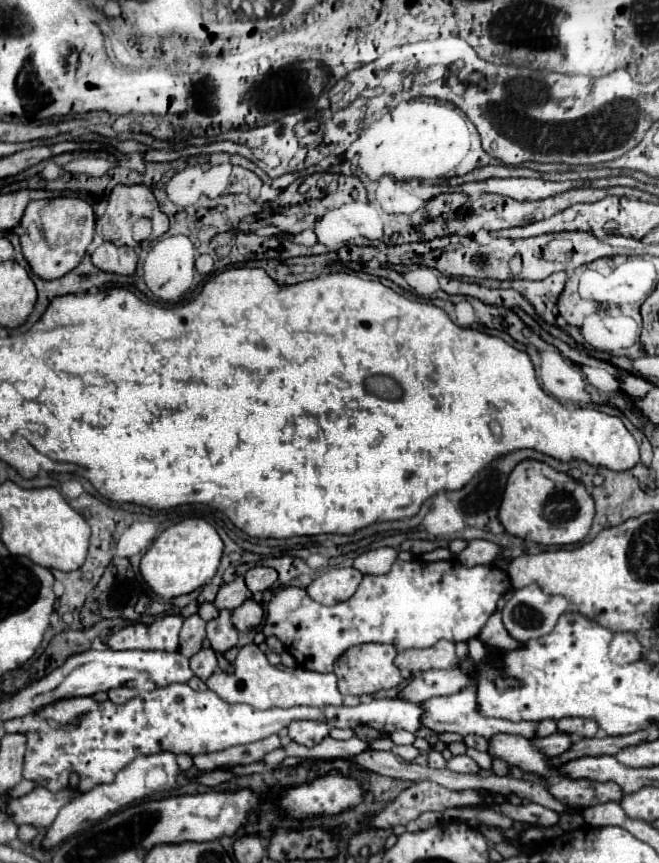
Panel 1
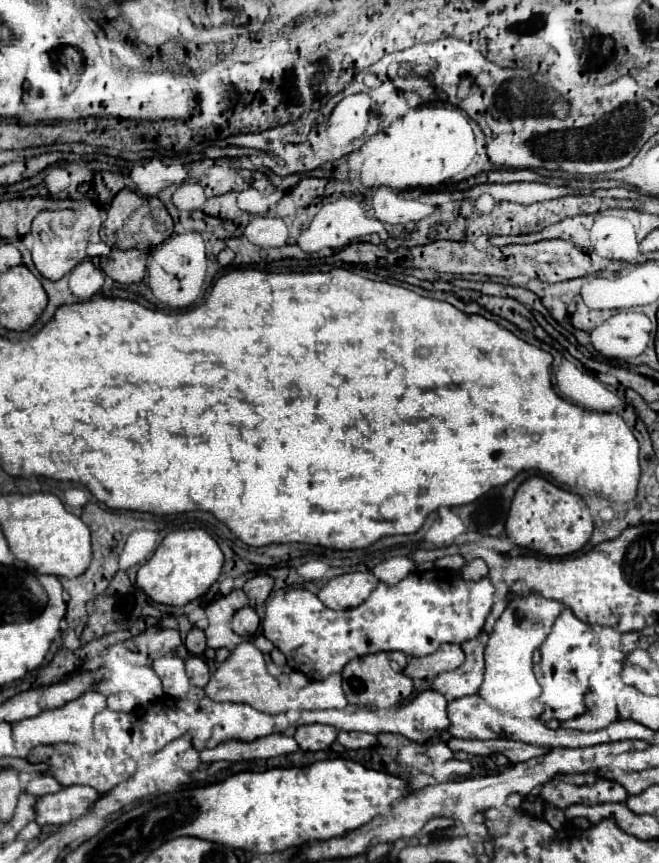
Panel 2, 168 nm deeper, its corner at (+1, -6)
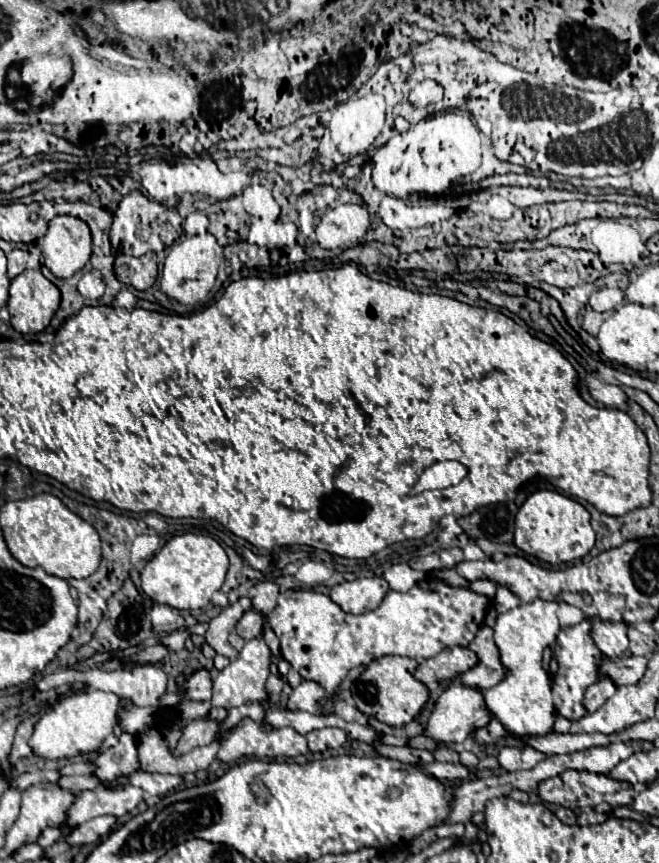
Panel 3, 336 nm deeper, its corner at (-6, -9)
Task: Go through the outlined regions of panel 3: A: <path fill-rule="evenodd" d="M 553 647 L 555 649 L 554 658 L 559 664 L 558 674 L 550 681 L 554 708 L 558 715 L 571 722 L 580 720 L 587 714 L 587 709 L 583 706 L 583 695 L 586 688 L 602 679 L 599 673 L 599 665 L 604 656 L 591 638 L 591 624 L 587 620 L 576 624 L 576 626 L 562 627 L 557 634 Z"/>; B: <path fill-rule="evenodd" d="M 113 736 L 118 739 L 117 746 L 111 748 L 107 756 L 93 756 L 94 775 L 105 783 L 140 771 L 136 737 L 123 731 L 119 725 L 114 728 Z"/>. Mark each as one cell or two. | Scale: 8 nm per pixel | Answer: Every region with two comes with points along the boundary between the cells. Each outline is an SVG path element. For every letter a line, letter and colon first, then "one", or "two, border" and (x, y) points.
A: one
B: one

